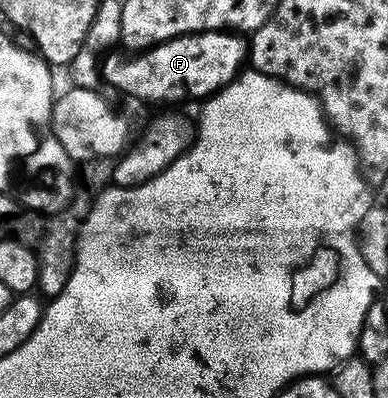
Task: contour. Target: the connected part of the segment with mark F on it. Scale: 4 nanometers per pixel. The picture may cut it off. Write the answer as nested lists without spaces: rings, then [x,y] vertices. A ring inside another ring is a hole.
[[[198,31],[195,35],[183,35],[179,39],[159,43],[150,51],[140,51],[130,57],[115,54],[108,54],[102,64],[101,77],[105,83],[112,83],[117,90],[135,99],[148,99],[151,103],[179,103],[186,95],[203,101],[226,89],[244,70],[249,59],[249,43],[239,33]]]

